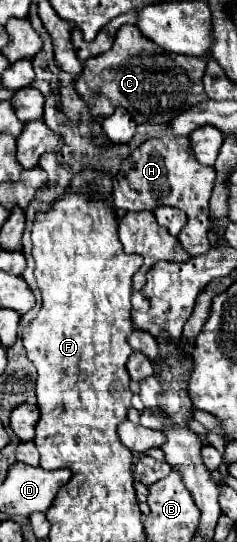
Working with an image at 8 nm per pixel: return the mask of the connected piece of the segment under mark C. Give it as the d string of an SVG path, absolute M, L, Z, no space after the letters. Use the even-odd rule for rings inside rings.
M126 24L116 34L116 40L108 52L84 62L82 74L80 74L80 78L76 78L76 92L80 94L80 98L84 100L84 104L90 108L90 112L94 116L106 118L114 112L114 108L122 106L132 114L136 124L166 124L166 122L174 120L180 112L186 112L188 108L206 100L204 84L202 84L206 64L208 64L208 58L204 60L204 58L196 58L196 56L164 52L162 48L152 44L152 40L146 40L144 36L140 36L138 28Z

